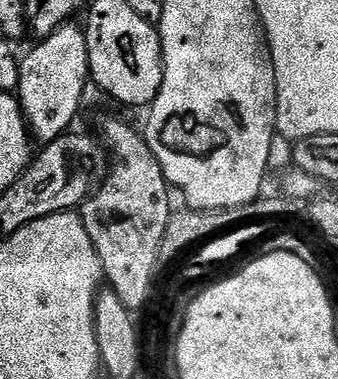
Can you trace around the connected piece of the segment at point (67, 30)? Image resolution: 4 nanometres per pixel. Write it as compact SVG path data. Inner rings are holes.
M69 21L59 27L50 37L39 40L36 48L20 61L20 90L18 98L20 108L24 110L24 120L28 122L28 130L41 144L53 143L58 137L69 134L73 130L72 122L80 111L80 102L84 99L84 90L90 87L90 72L88 69L88 46L84 36L84 27Z

